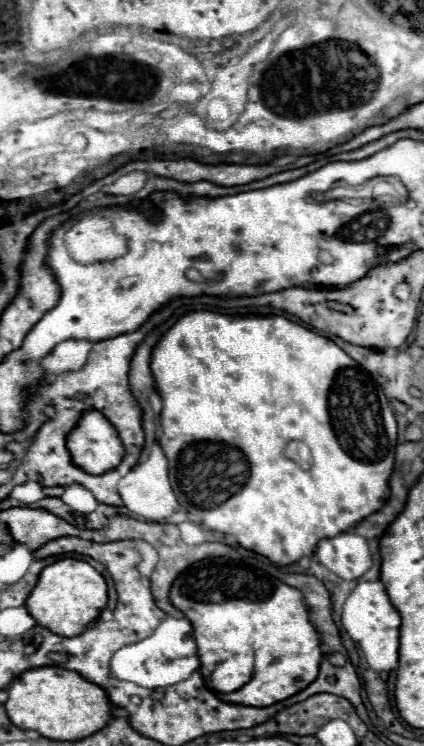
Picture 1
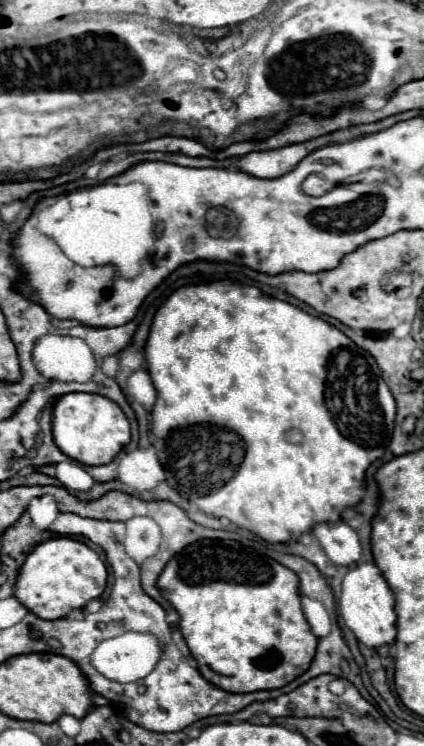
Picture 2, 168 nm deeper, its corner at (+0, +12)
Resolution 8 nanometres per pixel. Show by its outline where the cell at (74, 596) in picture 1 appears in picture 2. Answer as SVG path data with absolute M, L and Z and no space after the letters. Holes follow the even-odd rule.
M60 536L38 542L26 556L18 570L14 598L24 604L32 614L44 620L64 618L70 610L84 608L90 600L98 598L106 588L106 566L100 556L84 542Z

